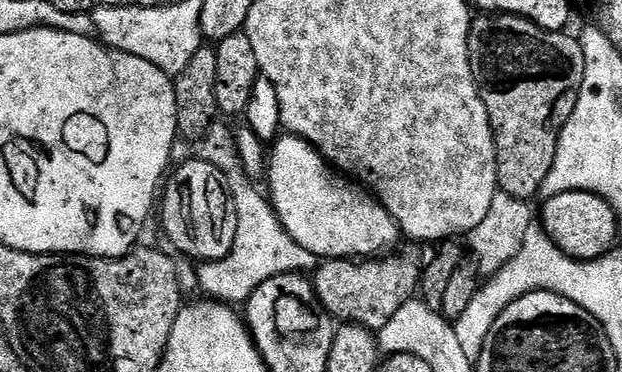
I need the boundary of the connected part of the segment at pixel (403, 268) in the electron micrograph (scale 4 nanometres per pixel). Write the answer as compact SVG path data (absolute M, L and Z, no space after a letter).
M405 252L402 256L397 255L365 258L360 262L324 261L311 276L316 303L337 322L359 324L362 328L370 330L378 330L386 326L401 306L414 299L423 271L422 261L417 261L415 253Z

